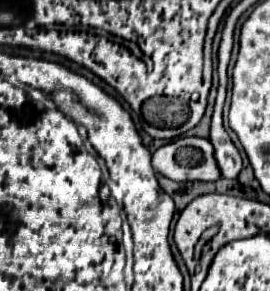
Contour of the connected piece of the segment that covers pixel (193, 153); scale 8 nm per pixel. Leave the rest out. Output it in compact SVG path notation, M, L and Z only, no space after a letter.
M179 138L153 154L153 168L175 182L215 182L221 178L207 138Z

